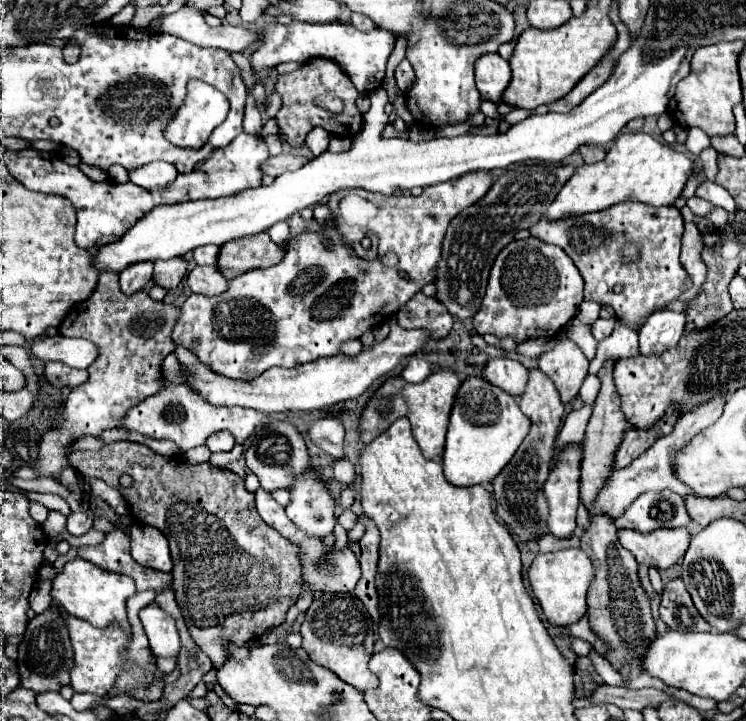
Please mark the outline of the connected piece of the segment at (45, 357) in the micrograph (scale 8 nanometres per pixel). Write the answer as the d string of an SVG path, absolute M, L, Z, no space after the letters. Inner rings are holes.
M47 336L33 342L33 354L43 362L59 360L71 368L89 368L97 360L97 346L85 338L67 338L67 336Z

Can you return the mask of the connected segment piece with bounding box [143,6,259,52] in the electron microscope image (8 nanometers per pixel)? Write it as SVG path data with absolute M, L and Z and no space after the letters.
M183 6L175 14L153 18L151 24L143 30L155 32L155 34L171 34L203 48L223 48L227 52L243 50L245 46L249 46L259 38L259 32L243 30L229 24L213 28L203 20L201 10L191 6Z

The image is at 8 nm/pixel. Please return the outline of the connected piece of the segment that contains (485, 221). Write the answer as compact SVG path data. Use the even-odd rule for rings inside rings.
M527 164L509 168L509 172L495 180L489 194L477 204L465 208L451 224L443 240L443 256L437 266L437 300L459 318L473 318L485 296L489 272L497 254L515 238L519 230L529 230L537 224L551 200L559 194L563 184L573 176L573 166L541 166Z

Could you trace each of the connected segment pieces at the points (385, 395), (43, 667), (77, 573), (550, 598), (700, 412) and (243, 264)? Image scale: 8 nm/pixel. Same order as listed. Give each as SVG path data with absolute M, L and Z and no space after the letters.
M451 370L433 372L427 380L419 384L409 384L403 378L389 378L369 400L363 420L361 420L361 442L371 442L377 432L383 432L393 424L393 420L407 416L413 428L413 438L417 440L425 458L439 458L445 446L445 434L449 426L449 414L463 380Z
M49 606L45 612L29 620L27 630L21 640L17 666L21 668L21 686L41 692L59 692L61 686L69 684L69 672L73 668L73 648L69 640L69 630L65 628L65 612L57 606Z
M75 558L63 566L63 570L55 576L53 580L53 598L71 614L81 620L87 620L89 624L97 628L107 628L117 624L119 628L131 628L129 618L127 618L127 600L133 596L135 584L129 576L115 574L115 572L105 572L91 562L85 562L83 558Z
M581 548L559 550L553 554L537 556L529 568L529 582L535 598L539 600L543 614L555 626L569 626L587 614L587 592L595 576L593 562Z
M715 396L713 400L709 400L707 404L691 410L689 414L681 416L673 428L671 434L667 436L661 436L643 456L639 456L637 460L633 460L627 468L621 468L621 470L615 470L603 484L603 488L599 490L597 498L593 500L593 508L591 508L591 514L605 514L609 516L611 520L615 520L617 516L623 516L625 508L629 508L629 504L633 504L633 500L643 494L643 492L649 492L649 490L673 490L677 492L679 496L687 496L691 494L691 490L687 488L687 484L683 484L679 478L677 478L677 472L673 468L673 456L689 442L693 440L693 436L697 436L703 428L711 426L723 412L723 406L725 406L727 398L725 396Z
M267 232L225 242L219 250L219 272L225 278L235 278L253 268L267 268L283 258L283 248L271 242Z

